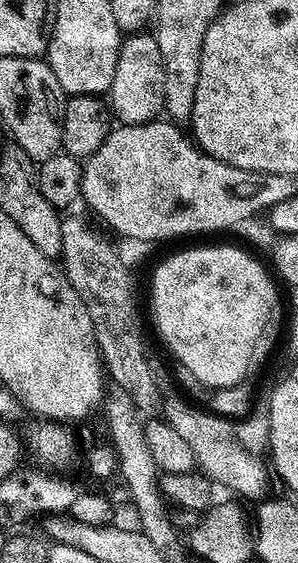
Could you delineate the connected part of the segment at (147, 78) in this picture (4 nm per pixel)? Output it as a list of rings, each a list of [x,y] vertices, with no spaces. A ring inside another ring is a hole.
[[[131,34],[120,43],[117,70],[113,70],[109,93],[109,108],[120,125],[160,119],[163,112],[163,55],[161,50],[157,50],[154,35]]]

